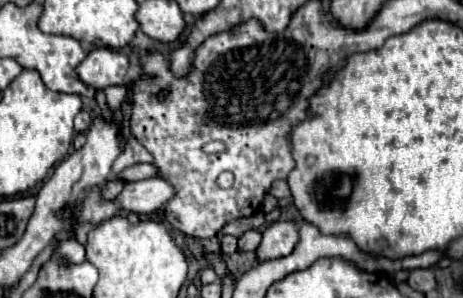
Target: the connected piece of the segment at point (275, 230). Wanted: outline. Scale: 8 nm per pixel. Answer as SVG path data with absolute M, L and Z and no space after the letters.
M276 221L262 233L262 243L256 249L260 261L290 255L298 243L298 227L292 221Z

